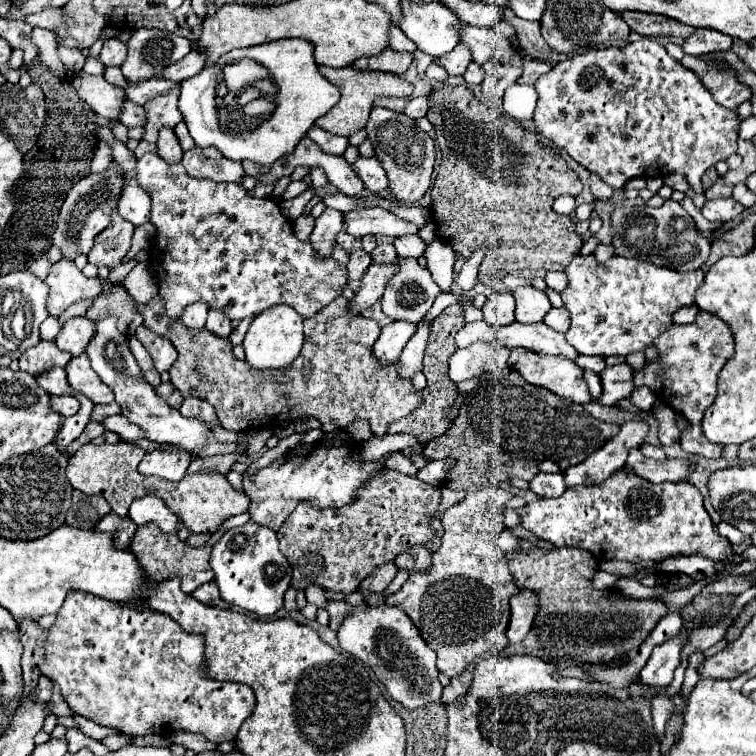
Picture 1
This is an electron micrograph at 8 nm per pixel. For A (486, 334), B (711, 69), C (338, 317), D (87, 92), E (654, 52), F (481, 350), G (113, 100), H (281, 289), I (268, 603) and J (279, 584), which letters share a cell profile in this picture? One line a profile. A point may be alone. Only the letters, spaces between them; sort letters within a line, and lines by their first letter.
A
B
C
D G
E
F
H
I J

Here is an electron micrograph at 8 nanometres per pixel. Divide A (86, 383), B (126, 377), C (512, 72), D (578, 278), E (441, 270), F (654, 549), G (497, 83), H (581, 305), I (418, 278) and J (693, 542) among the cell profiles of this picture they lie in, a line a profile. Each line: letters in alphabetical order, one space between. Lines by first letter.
A
B
C G
D H
E
F J
I

